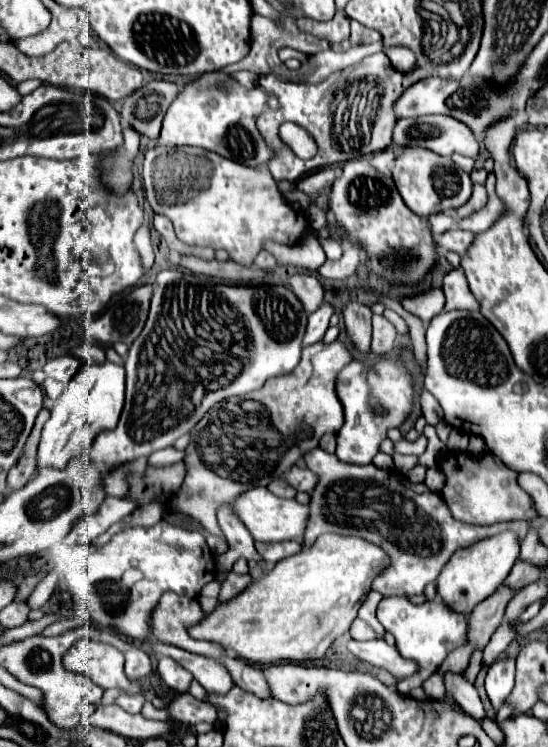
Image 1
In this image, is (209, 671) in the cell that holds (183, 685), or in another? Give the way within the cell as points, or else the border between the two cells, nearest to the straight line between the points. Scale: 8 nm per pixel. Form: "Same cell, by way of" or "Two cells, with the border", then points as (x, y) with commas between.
Two cells, with the border (158, 657), (165, 656), (175, 660), (182, 668), (185, 668), (193, 675), (194, 680)

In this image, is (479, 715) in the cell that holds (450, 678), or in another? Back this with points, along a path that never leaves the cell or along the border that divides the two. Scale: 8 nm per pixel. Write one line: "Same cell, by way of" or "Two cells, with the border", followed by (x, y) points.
Same cell, by way of (459, 695)

